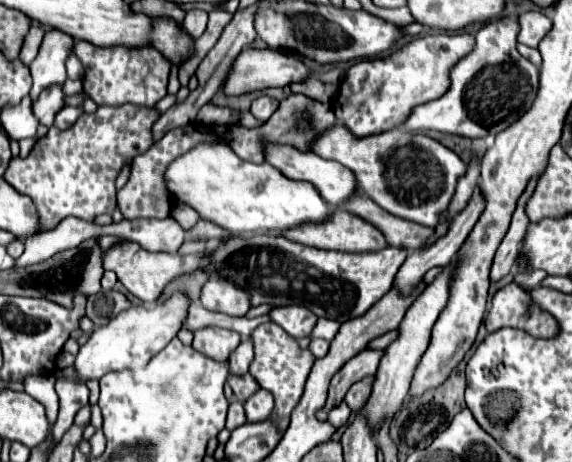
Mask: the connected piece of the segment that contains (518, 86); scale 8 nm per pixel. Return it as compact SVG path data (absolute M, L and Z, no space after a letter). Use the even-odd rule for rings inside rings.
M510 17L494 19L474 37L474 49L450 69L450 89L436 101L414 107L404 121L408 131L440 131L460 137L496 135L518 121L534 103L540 69L516 51L518 21Z

